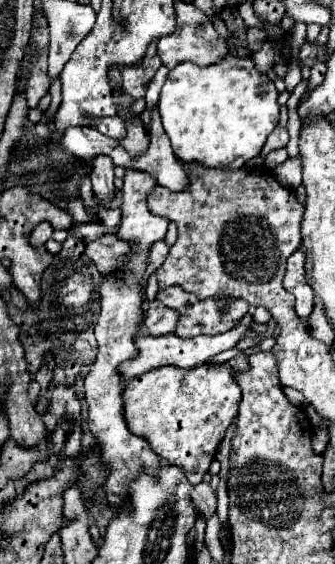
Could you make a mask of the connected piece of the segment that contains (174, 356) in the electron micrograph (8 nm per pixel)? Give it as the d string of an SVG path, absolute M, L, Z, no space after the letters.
M246 313L232 329L228 329L226 333L218 333L218 335L198 335L198 337L178 337L178 335L160 335L160 337L152 337L152 335L142 335L138 333L136 335L136 347L138 347L138 357L130 359L130 361L124 361L118 371L124 379L132 379L136 375L142 375L150 369L156 369L156 367L164 367L164 365L176 365L176 367L182 367L182 369L192 369L196 365L202 365L206 363L208 359L212 359L214 355L226 351L226 349L232 349L238 345L240 339L244 339L248 333L252 333L256 329L256 323L252 319L250 313Z

